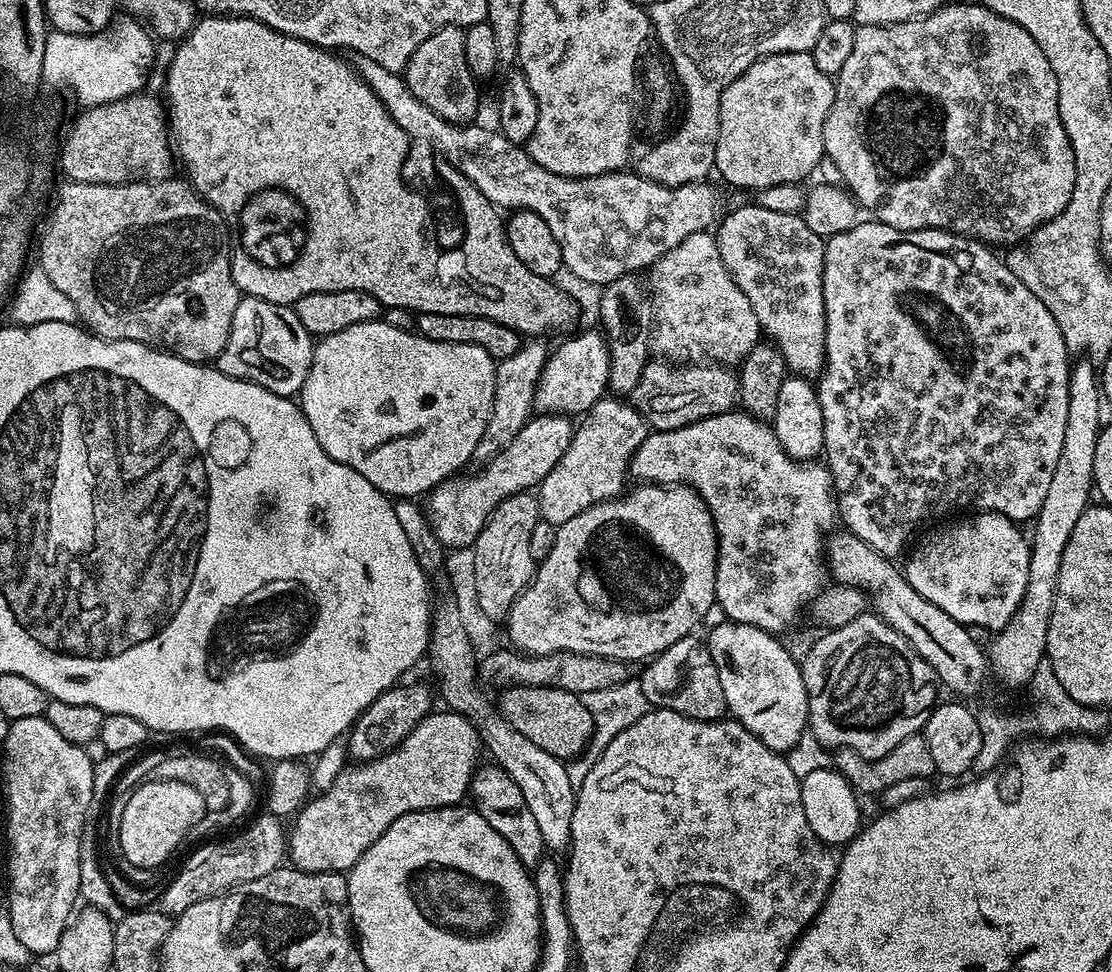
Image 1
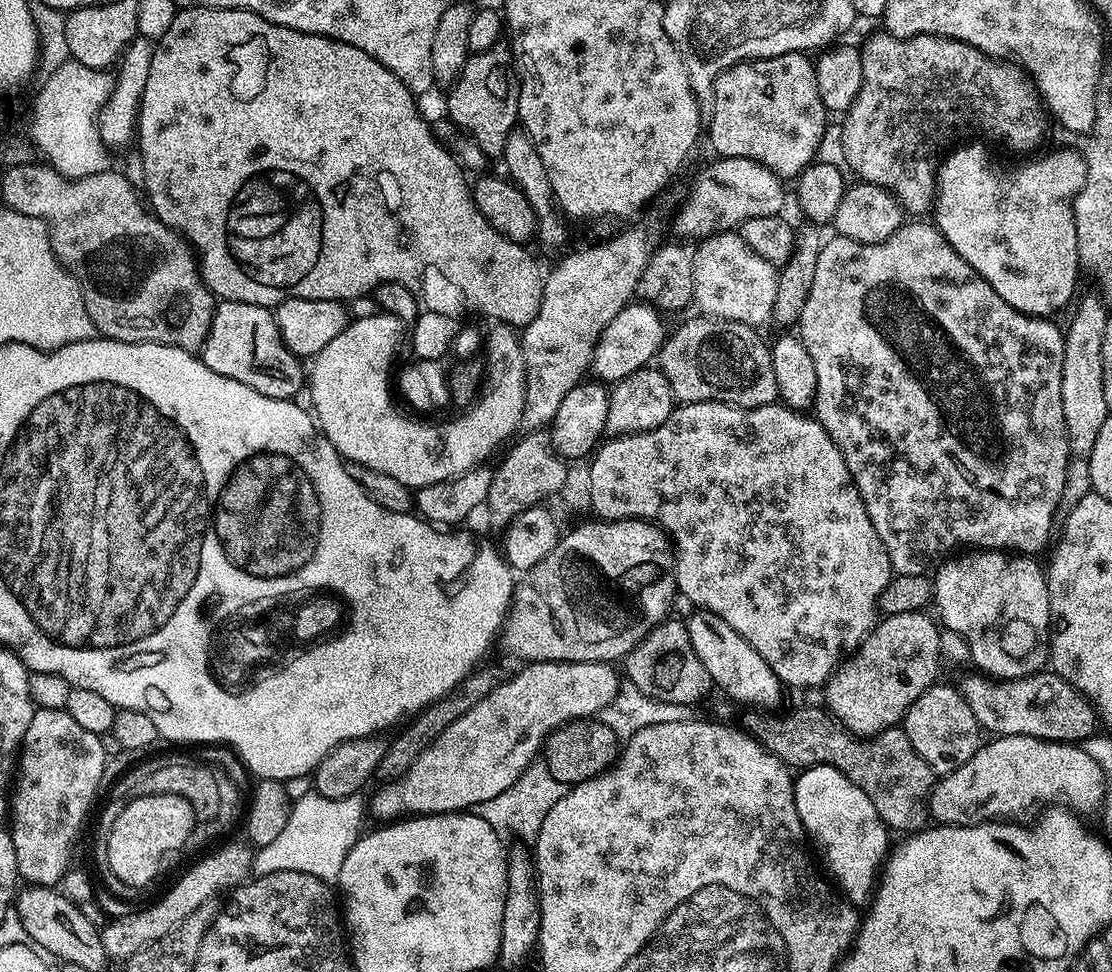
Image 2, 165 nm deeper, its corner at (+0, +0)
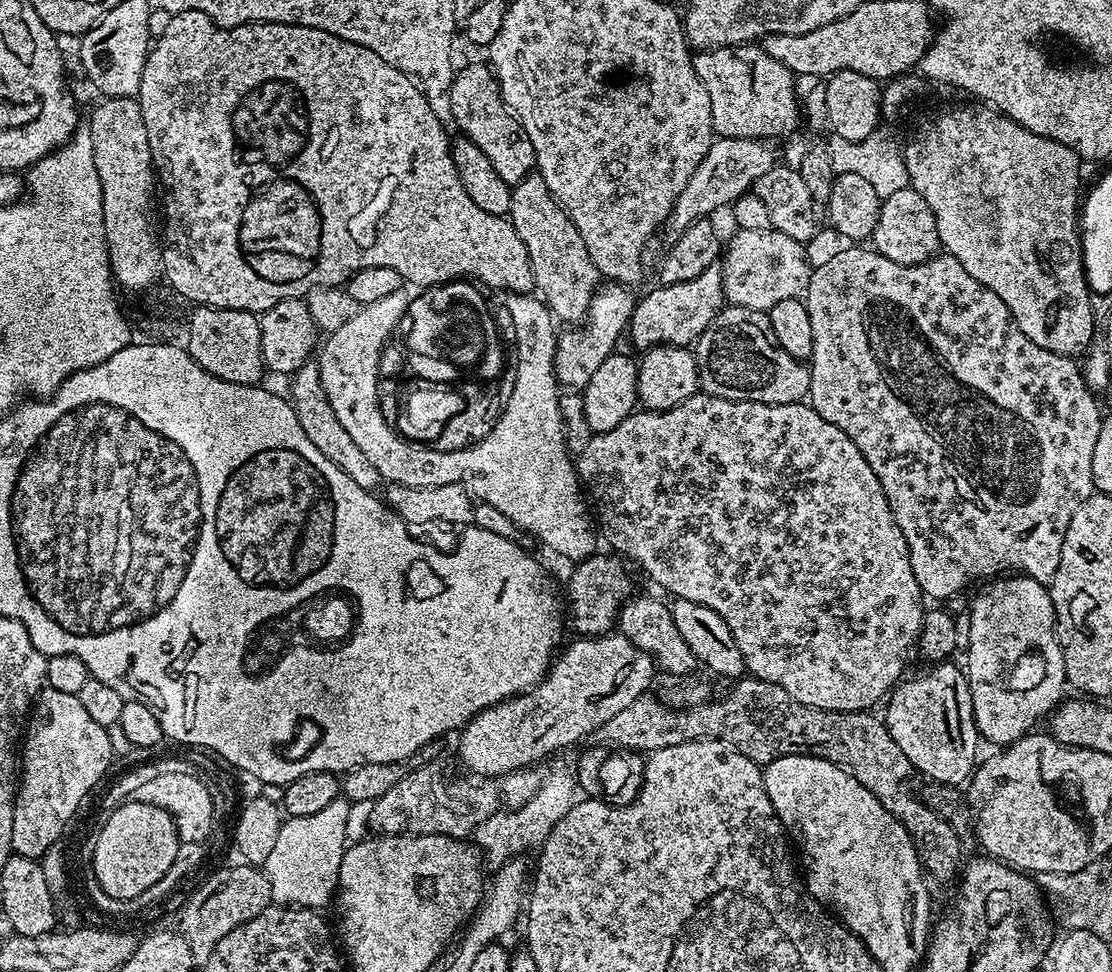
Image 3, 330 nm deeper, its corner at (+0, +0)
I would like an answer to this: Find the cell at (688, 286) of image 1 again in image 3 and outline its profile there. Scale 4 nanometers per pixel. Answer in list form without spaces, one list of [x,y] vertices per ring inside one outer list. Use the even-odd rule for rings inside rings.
[[[736,228],[732,241],[727,241],[722,252],[722,271],[724,274],[724,298],[729,305],[738,308],[749,308],[755,312],[767,313],[768,309],[778,306],[786,298],[800,298],[807,293],[808,279],[812,277],[812,268],[808,264],[808,256],[804,253],[805,245],[801,241],[790,238],[790,234],[782,234],[777,228]]]

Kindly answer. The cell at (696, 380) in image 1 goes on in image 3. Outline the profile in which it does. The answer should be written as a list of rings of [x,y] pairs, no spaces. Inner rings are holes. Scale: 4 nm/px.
[[[725,306],[695,342],[700,392],[727,400],[763,404],[799,404],[809,399],[811,367],[795,360],[772,339],[767,315],[749,308]]]

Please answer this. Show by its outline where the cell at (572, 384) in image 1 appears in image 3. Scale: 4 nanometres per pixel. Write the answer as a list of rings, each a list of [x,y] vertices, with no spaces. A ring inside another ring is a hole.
[[[719,263],[681,284],[656,286],[653,292],[646,293],[644,297],[641,295],[636,301],[630,321],[632,344],[639,350],[657,348],[660,344],[672,344],[675,348],[695,345],[725,304],[724,274]]]

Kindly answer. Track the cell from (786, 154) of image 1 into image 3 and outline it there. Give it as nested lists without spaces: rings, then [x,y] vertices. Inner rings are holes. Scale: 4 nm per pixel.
[[[755,43],[735,48],[700,50],[692,57],[692,65],[710,94],[712,131],[717,137],[750,138],[775,141],[775,136],[788,136],[800,120],[800,108],[796,105],[797,77],[782,62],[770,58],[763,47]]]

